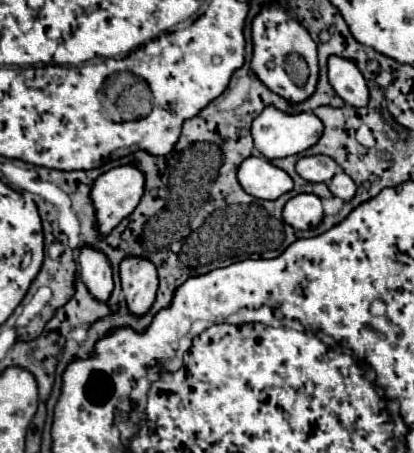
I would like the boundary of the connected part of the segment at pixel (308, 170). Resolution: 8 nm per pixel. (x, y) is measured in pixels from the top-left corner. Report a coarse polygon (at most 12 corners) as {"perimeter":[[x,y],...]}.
{"perimeter":[[304,156],[296,172],[308,182],[328,182],[338,164],[328,156]]}

